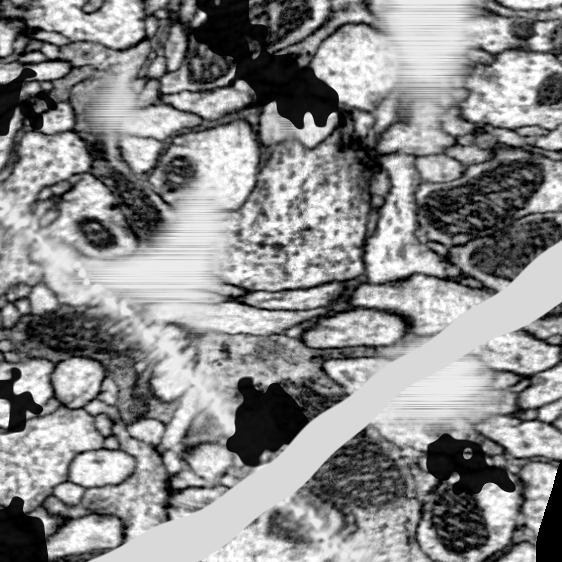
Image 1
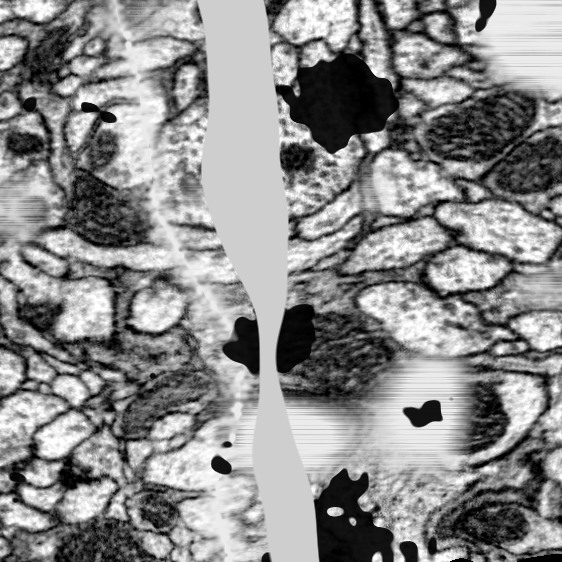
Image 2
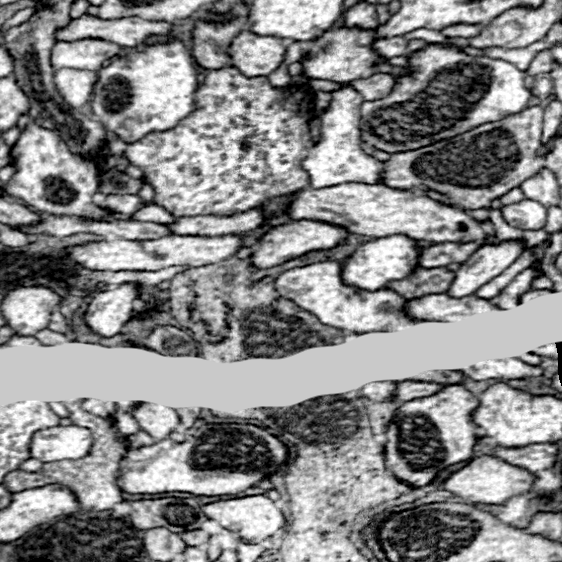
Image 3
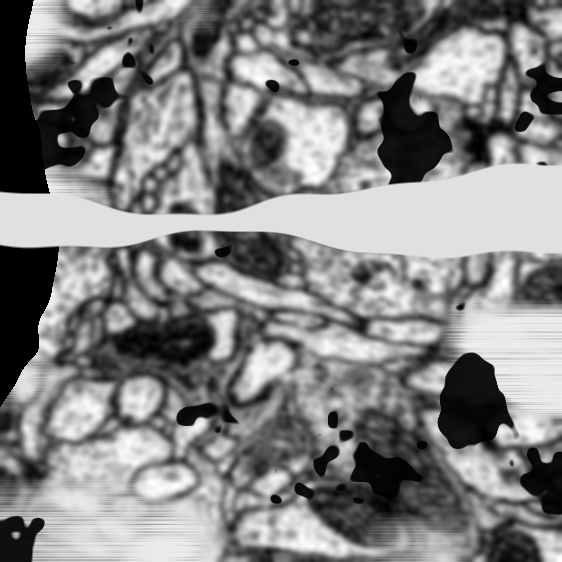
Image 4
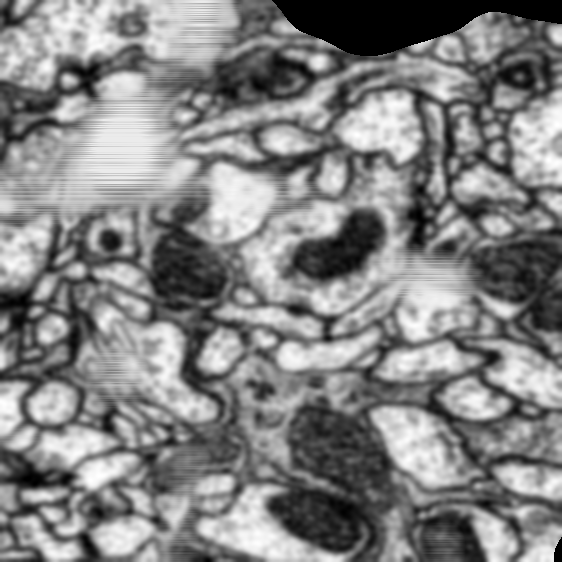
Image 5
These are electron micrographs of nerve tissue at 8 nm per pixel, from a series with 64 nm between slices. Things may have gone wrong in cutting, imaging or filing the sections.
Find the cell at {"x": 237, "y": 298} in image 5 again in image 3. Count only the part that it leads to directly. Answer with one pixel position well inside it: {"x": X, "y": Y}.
{"x": 125, "y": 206}

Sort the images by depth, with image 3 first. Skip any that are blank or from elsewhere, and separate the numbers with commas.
3, 1, 4, 2, 5

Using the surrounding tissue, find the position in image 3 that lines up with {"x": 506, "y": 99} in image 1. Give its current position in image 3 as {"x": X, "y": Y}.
{"x": 435, "y": 2}

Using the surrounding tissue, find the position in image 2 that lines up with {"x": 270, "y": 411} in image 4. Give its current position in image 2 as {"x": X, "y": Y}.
{"x": 164, "y": 365}

